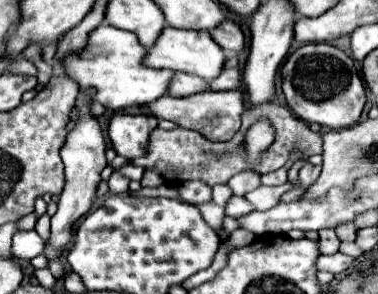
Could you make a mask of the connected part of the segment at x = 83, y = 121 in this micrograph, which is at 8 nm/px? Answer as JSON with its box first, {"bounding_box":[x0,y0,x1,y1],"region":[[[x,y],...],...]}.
{"bounding_box":[49,93,107,249],"region":[[[79,93],[77,103],[75,103],[75,111],[79,115],[79,119],[75,121],[73,131],[69,131],[67,141],[61,149],[61,159],[65,163],[65,177],[67,177],[67,185],[61,193],[61,201],[59,201],[59,209],[57,213],[51,217],[51,239],[49,245],[55,249],[65,249],[69,245],[71,239],[71,225],[81,219],[85,213],[89,213],[95,193],[97,193],[97,185],[101,181],[101,169],[107,165],[105,159],[105,137],[101,133],[99,121],[93,117],[91,113],[91,103],[93,97],[91,93]]]}

